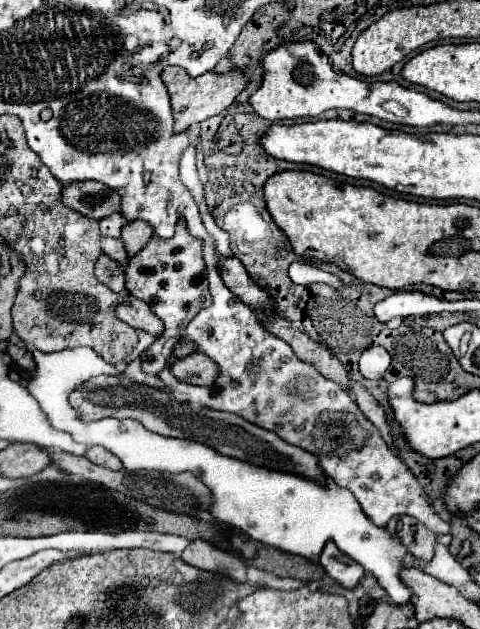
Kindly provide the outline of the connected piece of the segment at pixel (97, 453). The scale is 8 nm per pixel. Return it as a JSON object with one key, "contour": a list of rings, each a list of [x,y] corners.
{"contour":[[[91,447],[87,451],[87,459],[97,463],[97,465],[103,465],[103,467],[109,467],[109,469],[123,469],[121,461],[117,461],[117,457],[113,457],[113,453],[101,449],[101,447]]]}

